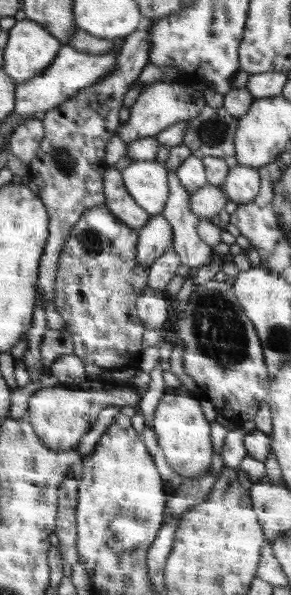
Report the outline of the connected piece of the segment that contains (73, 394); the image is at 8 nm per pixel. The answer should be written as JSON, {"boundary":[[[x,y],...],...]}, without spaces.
{"boundary":[[[92,384],[86,386],[67,386],[56,385],[53,387],[46,387],[39,389],[30,397],[28,401],[28,421],[31,423],[33,429],[36,431],[37,437],[41,439],[42,443],[53,450],[55,453],[65,453],[68,451],[77,450],[80,439],[92,429],[92,425],[96,423],[98,413],[108,407],[108,405],[118,405],[121,408],[129,405],[132,408],[137,408],[140,402],[141,394],[134,391],[92,391]]]}

